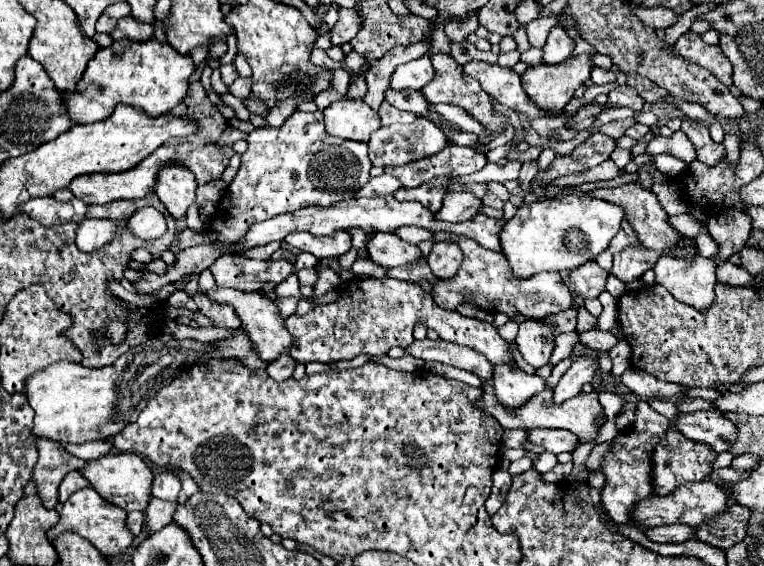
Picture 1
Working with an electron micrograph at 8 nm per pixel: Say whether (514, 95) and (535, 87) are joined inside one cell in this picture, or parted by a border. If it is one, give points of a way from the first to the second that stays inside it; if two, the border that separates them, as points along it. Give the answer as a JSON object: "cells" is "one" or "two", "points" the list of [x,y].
{"cells":"two","points":[[521,75],[523,89],[525,90],[525,93],[532,99],[532,102],[535,102],[536,106],[543,108],[545,111],[549,110],[554,112]]}

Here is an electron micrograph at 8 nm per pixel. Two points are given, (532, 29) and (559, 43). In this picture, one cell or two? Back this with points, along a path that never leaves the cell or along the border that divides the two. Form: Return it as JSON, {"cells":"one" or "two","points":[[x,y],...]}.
{"cells":"two","points":[[542,49],[544,47],[544,44],[546,43],[546,40],[548,39],[548,34],[552,31],[552,28],[555,28],[557,25],[559,25]]}

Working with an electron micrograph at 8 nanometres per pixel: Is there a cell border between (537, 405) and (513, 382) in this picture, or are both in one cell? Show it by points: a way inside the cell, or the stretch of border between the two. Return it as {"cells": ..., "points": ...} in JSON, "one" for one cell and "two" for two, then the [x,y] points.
{"cells":"two","points":[[492,379],[497,399],[508,408],[523,407],[532,396],[535,396],[547,387]]}

